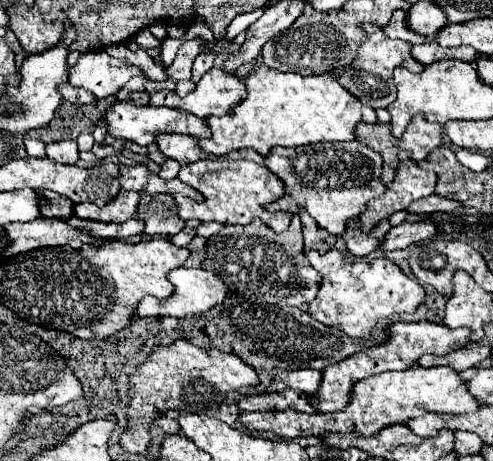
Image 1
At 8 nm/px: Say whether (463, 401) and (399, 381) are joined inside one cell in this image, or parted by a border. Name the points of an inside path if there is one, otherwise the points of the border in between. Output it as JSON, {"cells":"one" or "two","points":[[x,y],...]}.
{"cells":"one","points":[[429,390]]}

